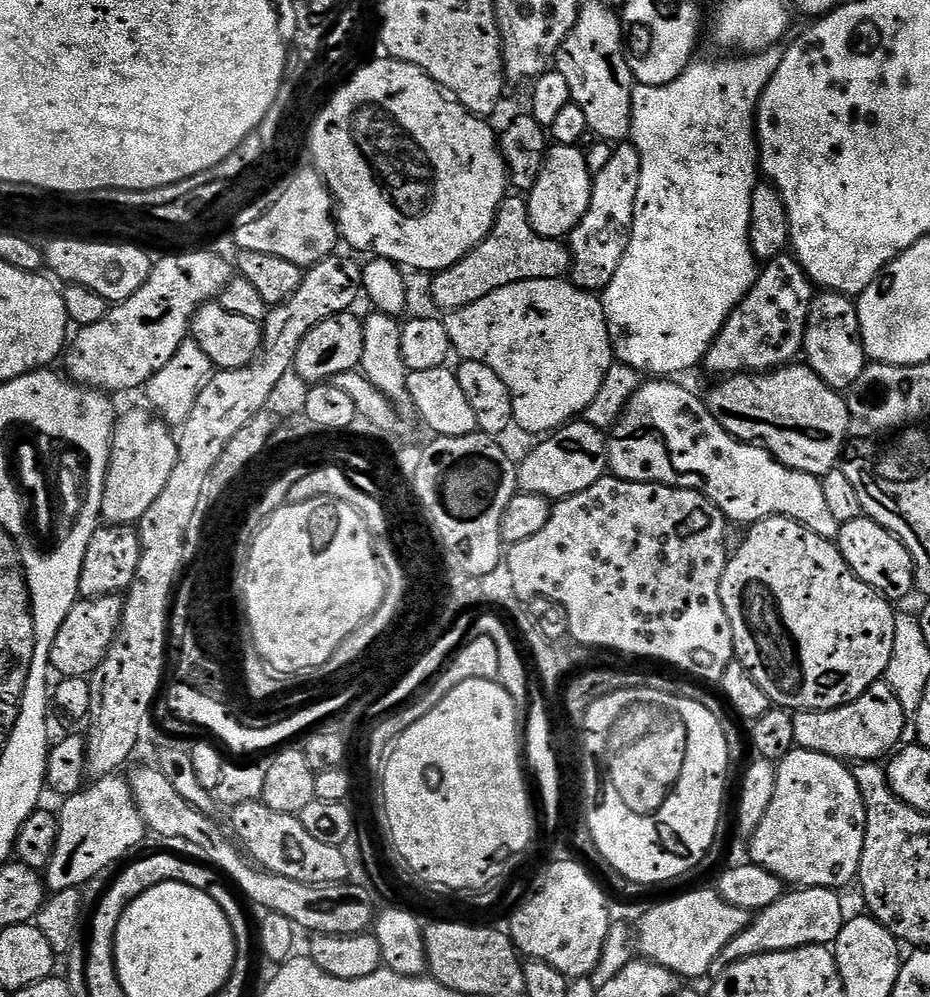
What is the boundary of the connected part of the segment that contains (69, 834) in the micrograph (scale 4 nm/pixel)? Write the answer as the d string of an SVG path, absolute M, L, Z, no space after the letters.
M117 774L93 779L61 803L64 805L58 808L58 846L46 869L46 884L52 892L84 886L111 864L119 865L127 852L134 851L143 842L146 837L144 819L140 817L131 783L122 777Z

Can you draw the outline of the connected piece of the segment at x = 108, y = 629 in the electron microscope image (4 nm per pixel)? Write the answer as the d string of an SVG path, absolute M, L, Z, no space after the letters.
M120 594L114 596L99 596L93 600L87 598L77 599L75 606L70 610L70 614L66 614L66 620L62 623L61 629L58 630L58 634L54 638L53 648L50 650L48 660L51 671L53 673L60 672L59 675L61 677L91 677L92 672L98 670L102 658L106 658L106 654L110 650L110 646L116 637L116 632L120 629L123 613L124 596Z

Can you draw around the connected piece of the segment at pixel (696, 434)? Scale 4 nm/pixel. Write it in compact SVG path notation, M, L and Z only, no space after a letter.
M652 378L641 384L621 413L620 419L607 433L608 467L611 475L620 480L643 484L665 484L671 488L685 488L701 492L724 516L725 521L751 526L768 516L785 516L814 530L822 538L835 541L840 524L830 514L822 494L821 477L811 476L788 468L778 462L765 448L743 444L734 438L710 414L707 403L688 388L668 378Z

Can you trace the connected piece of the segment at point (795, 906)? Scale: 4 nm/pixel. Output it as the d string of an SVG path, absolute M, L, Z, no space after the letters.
M796 888L785 891L778 902L761 908L749 919L746 930L742 930L742 934L738 934L738 938L734 938L734 942L730 942L726 950L718 954L718 958L714 958L711 971L719 974L726 971L731 964L767 952L794 950L815 944L835 945L846 919L840 896L839 891L830 888Z

